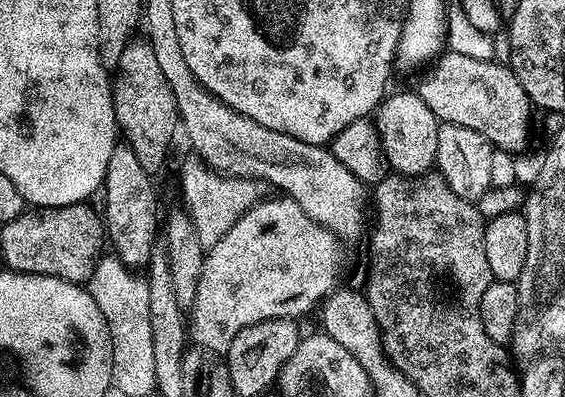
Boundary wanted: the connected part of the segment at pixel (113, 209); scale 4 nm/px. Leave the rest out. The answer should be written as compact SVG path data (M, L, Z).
M125 140L116 141L113 156L109 156L109 168L105 168L102 192L105 196L106 211L102 221L105 223L105 238L113 249L114 257L120 258L129 268L143 268L151 261L153 244L161 230L159 225L159 198L155 195L156 179L145 168L141 168L141 160L137 160L137 152Z

